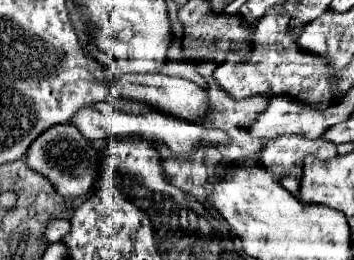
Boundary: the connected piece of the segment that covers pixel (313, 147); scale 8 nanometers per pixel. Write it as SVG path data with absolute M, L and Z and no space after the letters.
M287 134L275 140L269 140L261 152L259 162L265 168L273 170L275 178L281 178L281 176L301 178L303 166L291 160L303 162L305 154L315 154L317 158L327 160L327 158L337 156L337 146L333 146L333 142L329 142L325 136L307 138L303 134Z

